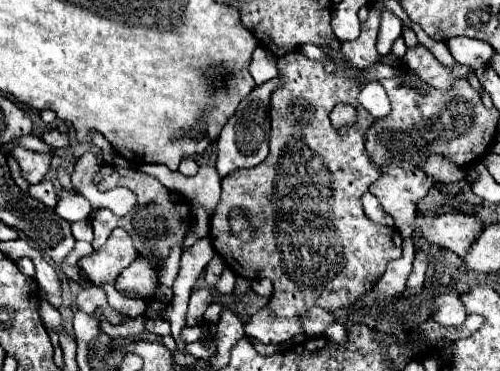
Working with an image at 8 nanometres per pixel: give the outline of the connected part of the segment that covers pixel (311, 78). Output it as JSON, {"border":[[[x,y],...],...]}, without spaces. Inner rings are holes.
{"border":[[[327,38],[329,50],[325,54],[336,65],[335,73],[327,73],[321,61],[313,61],[299,51],[293,51],[293,57],[277,61],[279,73],[283,77],[283,87],[273,93],[271,99],[271,141],[267,159],[251,169],[237,169],[221,179],[223,195],[217,207],[217,213],[211,217],[209,237],[215,251],[223,257],[225,265],[237,275],[249,281],[253,279],[271,279],[273,281],[273,311],[279,313],[279,319],[271,319],[265,311],[259,313],[259,321],[249,321],[245,325],[245,335],[255,337],[261,343],[285,343],[295,335],[303,333],[299,315],[309,307],[317,305],[325,311],[339,311],[351,305],[351,289],[355,304],[381,279],[385,267],[391,259],[401,257],[401,237],[395,227],[383,227],[369,221],[363,213],[361,195],[367,193],[369,185],[379,179],[379,167],[369,159],[365,151],[365,133],[377,121],[361,107],[357,95],[363,81],[363,71],[349,67],[342,57],[341,43]],[[337,103],[349,103],[357,109],[359,121],[349,127],[343,135],[331,127],[329,113]],[[233,207],[245,207],[249,219],[257,227],[255,239],[245,243],[231,235],[229,231],[229,211]]]}

